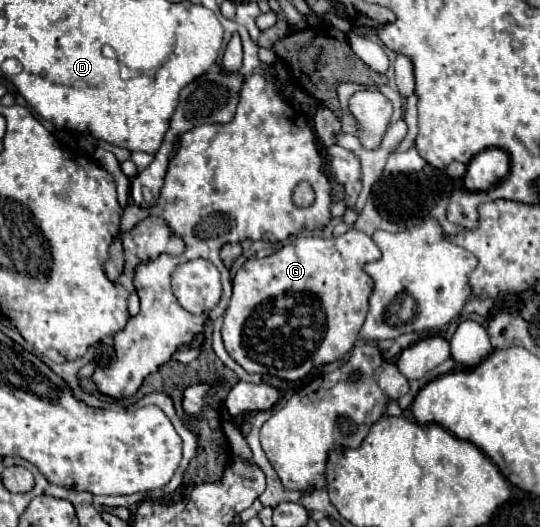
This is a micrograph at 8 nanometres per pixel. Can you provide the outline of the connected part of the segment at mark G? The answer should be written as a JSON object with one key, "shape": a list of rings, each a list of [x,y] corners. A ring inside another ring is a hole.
{"shape":[[[352,228],[336,238],[296,236],[278,252],[260,260],[244,262],[244,266],[234,276],[232,300],[224,314],[222,340],[228,354],[250,374],[272,374],[284,380],[304,378],[314,366],[342,358],[352,350],[358,338],[374,286],[372,278],[362,270],[362,266],[378,258],[380,250],[372,238]]]}

